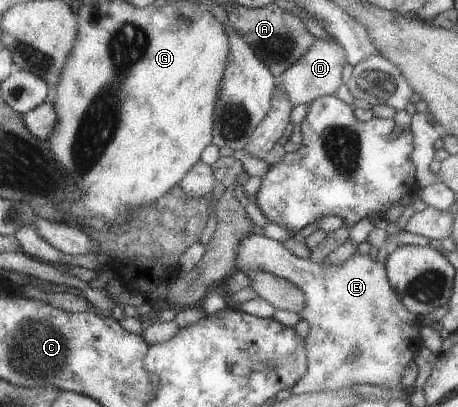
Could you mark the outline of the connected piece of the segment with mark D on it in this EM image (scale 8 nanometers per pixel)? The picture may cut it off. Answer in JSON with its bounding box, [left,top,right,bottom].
[275,37,345,105]

